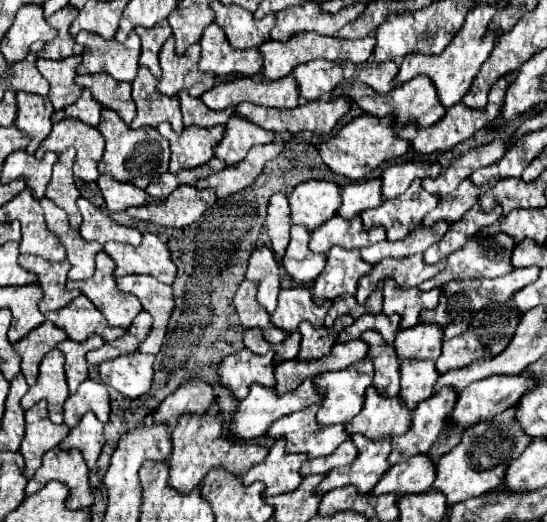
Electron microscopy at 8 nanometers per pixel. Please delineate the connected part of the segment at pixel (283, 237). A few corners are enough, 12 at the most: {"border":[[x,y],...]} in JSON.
{"border":[[275,193],[267,209],[267,235],[275,257],[289,243],[289,201]]}

